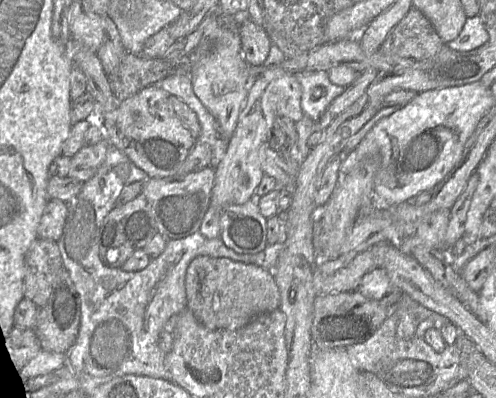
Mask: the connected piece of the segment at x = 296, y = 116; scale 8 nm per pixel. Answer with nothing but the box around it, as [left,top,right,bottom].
[199,67,304,239]

